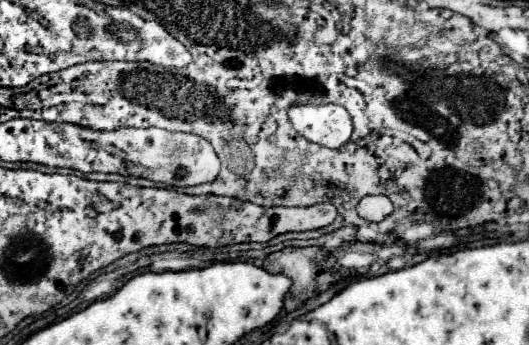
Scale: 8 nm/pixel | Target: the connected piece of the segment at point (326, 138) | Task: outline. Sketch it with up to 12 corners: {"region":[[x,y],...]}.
{"region":[[295,103],[293,129],[339,149],[353,133],[341,105]]}

